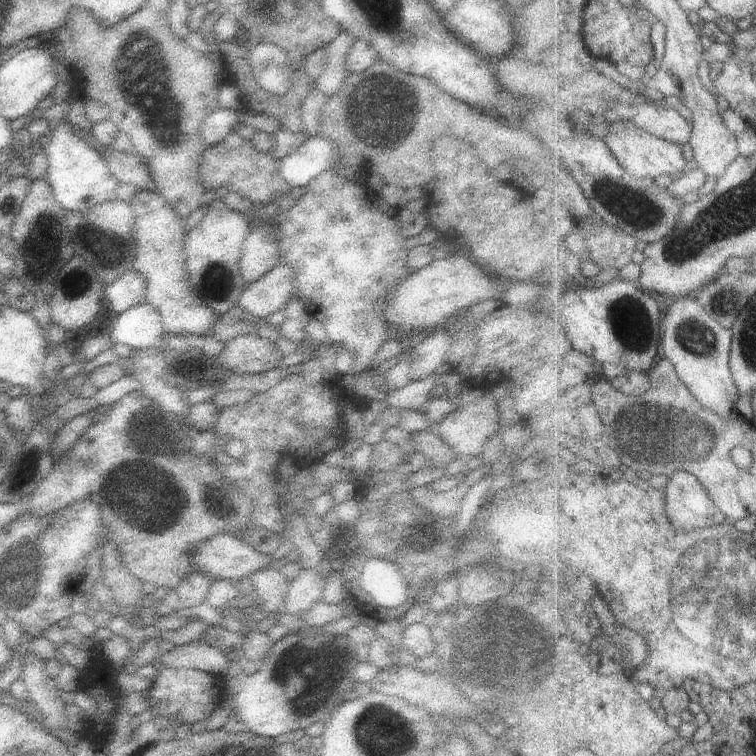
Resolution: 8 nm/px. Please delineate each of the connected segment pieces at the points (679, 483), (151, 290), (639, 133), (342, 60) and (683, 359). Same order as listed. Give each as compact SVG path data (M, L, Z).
M689 472L675 474L669 480L669 486L667 486L667 514L679 528L697 528L697 526L705 528L705 526L725 522L725 516L717 510L715 500L711 500L709 492L701 486L701 480L697 480Z
M141 188L126 202L133 213L133 238L135 254L132 269L143 273L146 280L145 302L151 304L160 314L165 332L173 334L195 334L205 336L218 319L213 310L197 296L187 278L184 255L184 240L187 230L181 220L161 194Z
M623 120L615 122L611 126L611 132L605 136L605 142L613 150L613 154L617 154L617 160L621 162L621 166L625 166L629 174L637 174L641 178L657 178L657 176L669 174L669 180L672 182L680 179L692 167L683 156L682 144L659 138L633 122L623 122Z
M339 32L327 46L325 46L325 52L327 52L327 64L323 69L323 72L317 77L317 88L325 94L327 98L337 94L337 90L341 90L345 78L347 78L346 69L346 54L354 38L349 36L347 32Z
M674 297L670 308L661 318L661 350L663 356L673 363L679 378L695 394L697 400L703 400L705 408L719 414L721 420L731 421L739 418L735 404L741 390L735 386L733 372L729 368L729 359L732 357L731 340L733 330L721 326L713 315L699 302L697 298Z

